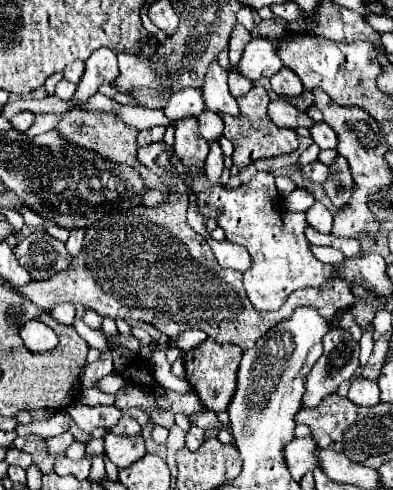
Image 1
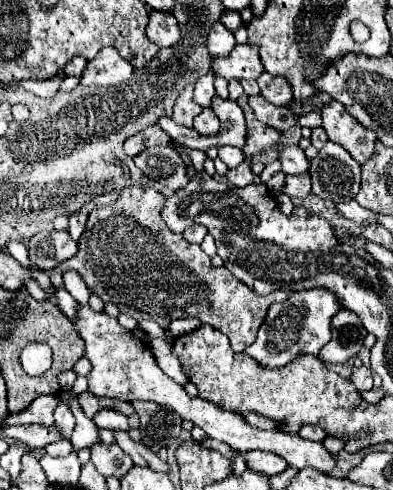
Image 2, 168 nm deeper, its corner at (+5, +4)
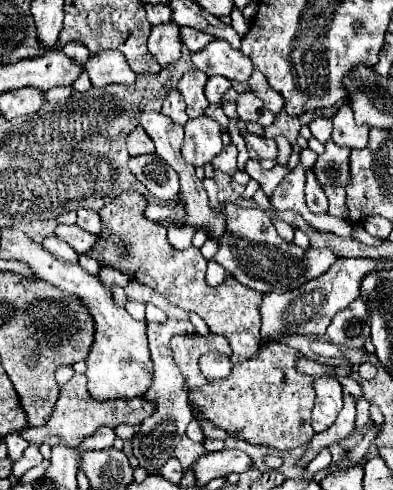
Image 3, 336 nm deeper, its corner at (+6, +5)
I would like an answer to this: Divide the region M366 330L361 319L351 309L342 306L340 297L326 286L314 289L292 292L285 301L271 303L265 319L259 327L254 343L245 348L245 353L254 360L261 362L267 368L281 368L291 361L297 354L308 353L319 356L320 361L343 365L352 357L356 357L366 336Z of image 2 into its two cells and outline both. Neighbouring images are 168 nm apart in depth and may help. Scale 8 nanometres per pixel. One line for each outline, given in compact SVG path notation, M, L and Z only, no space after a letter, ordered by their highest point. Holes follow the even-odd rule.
M326 286L292 292L285 301L271 303L265 319L259 327L254 343L245 348L245 353L267 368L281 368L297 354L318 356L331 339L333 317L343 308L340 297Z
M342 308L333 317L331 325L331 339L321 348L319 353L320 361L329 362L331 364L343 365L352 357L356 357L361 347L363 347L363 339L366 336L366 330L361 319L351 309Z

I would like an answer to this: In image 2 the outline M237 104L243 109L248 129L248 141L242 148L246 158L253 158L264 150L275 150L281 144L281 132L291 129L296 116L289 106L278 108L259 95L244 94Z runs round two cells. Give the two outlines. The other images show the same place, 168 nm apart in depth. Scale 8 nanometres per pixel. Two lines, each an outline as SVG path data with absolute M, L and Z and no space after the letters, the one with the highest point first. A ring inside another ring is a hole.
M244 94L239 97L237 104L243 109L248 129L248 141L242 148L246 158L253 158L264 150L275 150L281 144L281 132L269 125L265 125L258 121L253 115L253 111L249 108L248 95Z
M260 94L249 96L248 102L250 110L258 121L279 132L288 131L295 125L296 116L289 106L278 108L276 105L269 104Z

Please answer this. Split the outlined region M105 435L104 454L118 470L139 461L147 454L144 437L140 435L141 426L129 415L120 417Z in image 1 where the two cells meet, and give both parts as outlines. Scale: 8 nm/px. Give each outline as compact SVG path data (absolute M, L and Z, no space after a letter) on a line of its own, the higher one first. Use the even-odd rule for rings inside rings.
M122 414L120 420L109 430L116 435L133 436L141 433L141 426L129 415Z
M105 435L104 454L107 455L118 470L126 468L139 461L147 454L144 437L142 435Z

